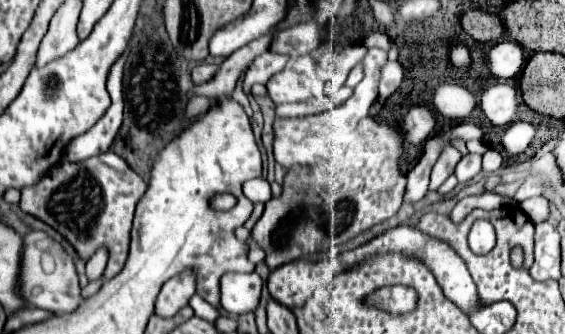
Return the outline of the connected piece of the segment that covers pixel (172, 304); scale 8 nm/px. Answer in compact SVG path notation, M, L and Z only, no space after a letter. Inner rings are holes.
M192 268L180 272L178 276L170 278L156 300L156 314L160 316L174 316L182 306L188 304L190 296L196 292L196 272Z

